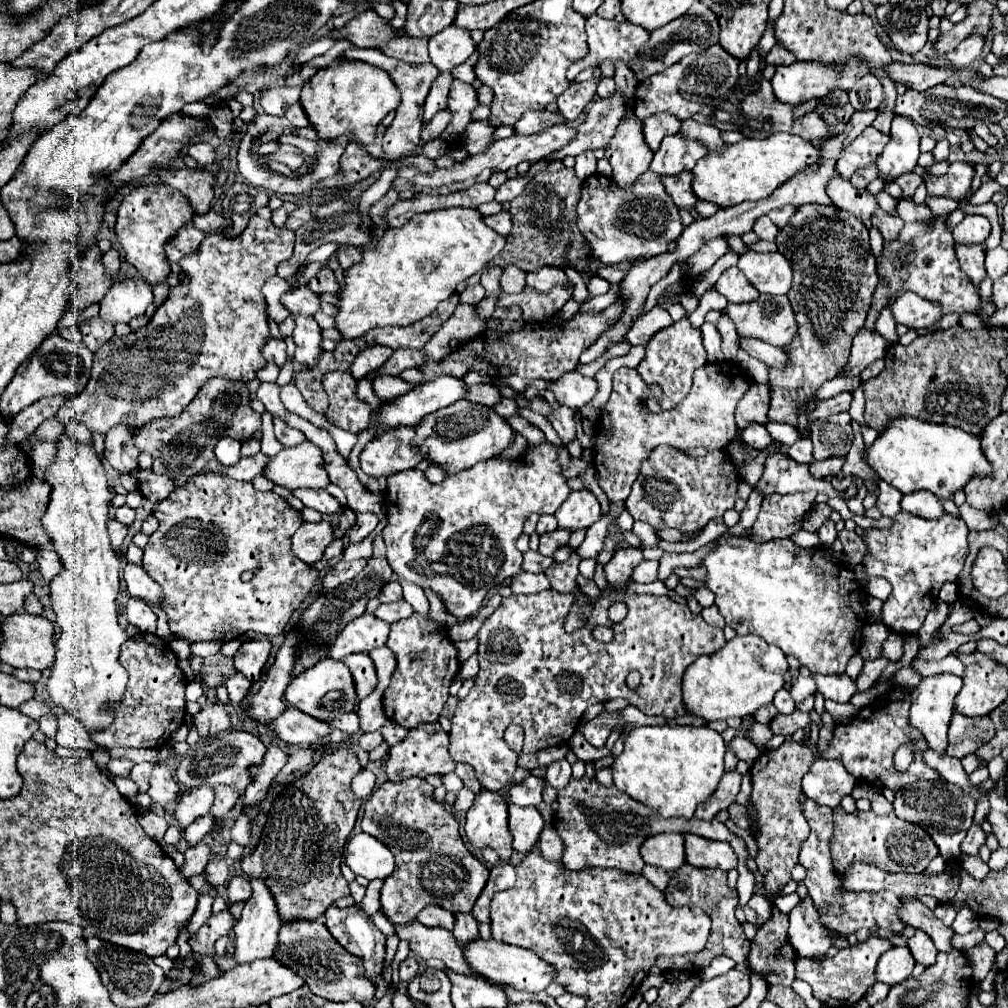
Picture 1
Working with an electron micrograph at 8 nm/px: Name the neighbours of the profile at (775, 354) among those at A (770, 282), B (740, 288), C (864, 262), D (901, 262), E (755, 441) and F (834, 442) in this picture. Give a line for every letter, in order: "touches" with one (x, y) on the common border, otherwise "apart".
A: apart
B: apart
C: touches (788, 365)
D: apart
E: apart
F: apart

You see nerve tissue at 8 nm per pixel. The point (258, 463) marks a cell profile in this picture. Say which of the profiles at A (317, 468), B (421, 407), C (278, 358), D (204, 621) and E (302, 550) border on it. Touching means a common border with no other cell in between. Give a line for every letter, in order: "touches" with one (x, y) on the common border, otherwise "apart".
A: touches (267, 465)
B: apart
C: apart
D: touches (233, 478)
E: apart

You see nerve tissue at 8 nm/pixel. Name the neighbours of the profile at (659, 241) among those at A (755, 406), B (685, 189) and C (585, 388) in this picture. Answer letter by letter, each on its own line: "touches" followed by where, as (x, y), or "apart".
A: apart
B: touches (670, 194)
C: apart

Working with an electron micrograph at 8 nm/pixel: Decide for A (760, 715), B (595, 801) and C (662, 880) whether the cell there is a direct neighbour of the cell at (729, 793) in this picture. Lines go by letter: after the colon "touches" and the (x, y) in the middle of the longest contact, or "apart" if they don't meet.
A: apart
B: touches (704, 819)
C: apart

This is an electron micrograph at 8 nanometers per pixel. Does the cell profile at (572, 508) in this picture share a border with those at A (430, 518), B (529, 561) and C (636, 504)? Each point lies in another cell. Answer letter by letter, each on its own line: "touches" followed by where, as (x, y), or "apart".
A: touches (562, 501)
B: apart
C: apart

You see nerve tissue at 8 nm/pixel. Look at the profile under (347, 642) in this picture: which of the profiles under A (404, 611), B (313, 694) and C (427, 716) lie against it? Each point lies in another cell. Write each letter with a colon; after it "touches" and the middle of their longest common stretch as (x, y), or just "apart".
A: touches (382, 618)
B: touches (335, 658)
C: touches (388, 634)

